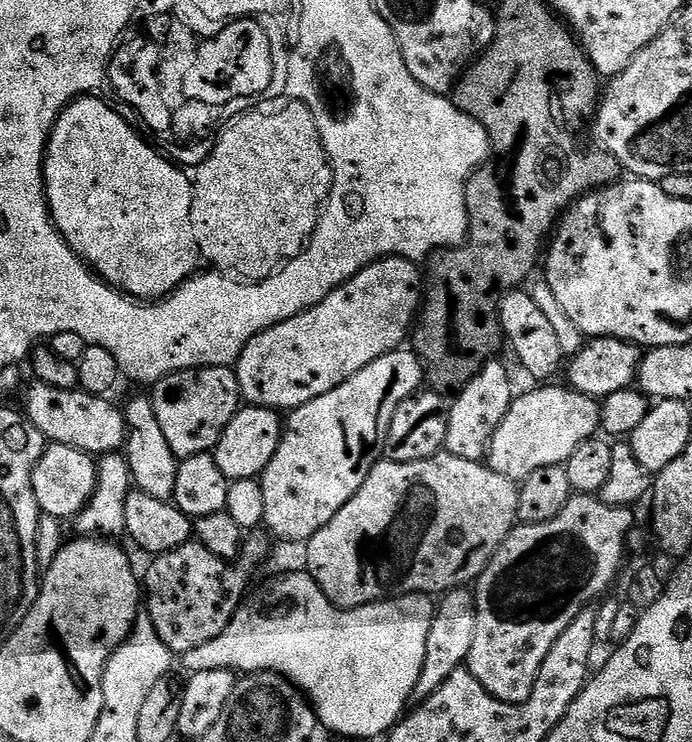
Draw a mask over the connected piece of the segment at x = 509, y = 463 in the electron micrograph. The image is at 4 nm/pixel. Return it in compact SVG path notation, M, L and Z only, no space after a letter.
M536 386L533 392L521 396L519 393L506 418L502 418L502 426L498 426L486 457L488 467L498 474L522 482L534 470L542 470L542 466L565 465L576 447L601 431L597 401L567 386L548 387L552 386Z

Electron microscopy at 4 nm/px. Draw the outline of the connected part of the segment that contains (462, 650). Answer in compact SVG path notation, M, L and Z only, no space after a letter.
M467 587L454 588L443 597L441 604L434 608L430 634L426 642L426 662L422 666L422 674L412 691L411 703L421 704L454 670L458 670L467 661L470 646L474 646L474 630L476 629L476 598Z

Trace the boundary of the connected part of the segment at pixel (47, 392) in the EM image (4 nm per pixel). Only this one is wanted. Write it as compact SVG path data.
M39 382L25 387L22 392L24 405L22 411L28 420L38 431L44 435L45 441L77 448L89 454L107 454L109 452L120 452L123 449L128 428L124 425L124 414L119 407L111 404L111 399L102 396L92 396L83 390L58 390L54 386L46 386Z

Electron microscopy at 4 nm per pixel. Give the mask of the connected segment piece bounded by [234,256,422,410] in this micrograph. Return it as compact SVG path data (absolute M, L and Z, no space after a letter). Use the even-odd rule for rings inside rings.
M401 256L375 260L310 310L299 312L294 318L250 338L234 365L243 403L277 410L301 408L322 394L330 394L330 390L342 386L342 382L370 366L379 356L397 351L407 336L409 339L410 329L422 307L422 272L416 268L419 268L417 261L404 260Z

